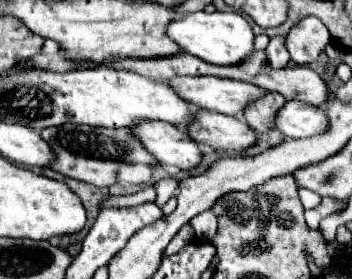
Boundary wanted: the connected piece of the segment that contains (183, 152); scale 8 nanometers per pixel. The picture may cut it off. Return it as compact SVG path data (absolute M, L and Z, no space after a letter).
M143 122L143 126L131 126L131 130L139 134L139 142L143 142L161 164L175 164L181 170L193 170L201 164L203 152L195 140L177 126L167 122Z

